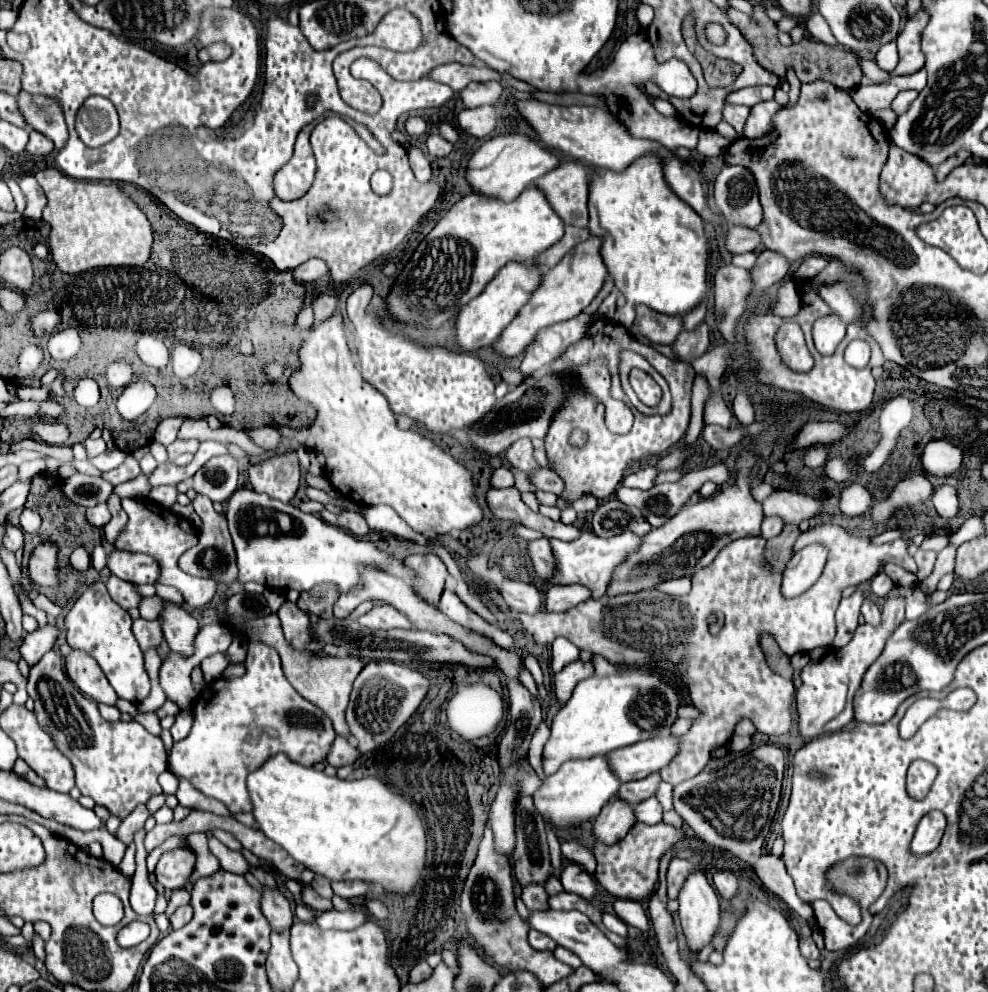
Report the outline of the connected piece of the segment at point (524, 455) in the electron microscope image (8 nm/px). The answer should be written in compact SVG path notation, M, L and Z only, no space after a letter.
M522 438L520 442L514 442L508 450L506 450L506 460L520 468L522 472L530 474L534 468L538 468L536 460L532 458L532 448L530 448L530 438Z

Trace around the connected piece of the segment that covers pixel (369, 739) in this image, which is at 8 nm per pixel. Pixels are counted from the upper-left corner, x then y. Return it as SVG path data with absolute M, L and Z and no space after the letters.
M390 660L368 662L354 680L354 690L350 694L350 704L346 710L346 722L350 734L358 740L358 750L366 754L390 740L396 734L396 730L402 724L406 724L408 718L418 710L428 690L430 682L422 672L414 668Z

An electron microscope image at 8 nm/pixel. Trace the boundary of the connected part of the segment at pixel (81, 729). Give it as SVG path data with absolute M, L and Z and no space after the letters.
M50 650L30 668L28 694L36 704L36 720L48 732L60 752L76 770L76 786L112 816L124 820L140 802L162 794L158 776L168 768L168 756L158 736L150 734L136 720L108 722L100 716L98 704L84 696L66 676L62 658Z

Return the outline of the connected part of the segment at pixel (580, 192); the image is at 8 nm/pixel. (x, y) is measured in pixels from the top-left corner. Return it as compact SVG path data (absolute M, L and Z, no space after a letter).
M568 160L534 180L534 186L546 192L546 200L550 200L550 206L564 224L574 224L578 228L588 226L588 174L590 170L584 164Z

